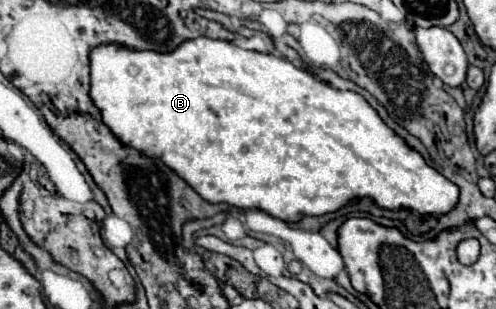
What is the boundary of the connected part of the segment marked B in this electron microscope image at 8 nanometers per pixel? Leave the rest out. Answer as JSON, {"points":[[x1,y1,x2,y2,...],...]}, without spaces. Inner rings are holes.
{"points":[[193,38,189,42,181,42,177,50,169,54,161,54,155,50,133,50,129,46,121,46,117,42,111,44,99,44,89,52,89,68,91,68,91,90,89,98,91,102,101,110,101,120,125,146,133,146,135,150,141,150,141,154,149,154,151,158,161,158,165,166,169,166,179,178,185,178,201,198,213,204,229,204,235,208,257,208,273,218,279,218,283,222,297,222,303,216,321,216,327,212,335,212,353,198,371,198,375,204,397,210,397,208,409,208,421,216,439,216,455,208,459,198,459,188,449,182,445,176,441,176,437,170,425,164,421,154,411,150,391,128,385,126,385,122,379,118,379,114,355,92,349,90,337,90,321,82,317,76,313,76,307,70,299,70,293,64,281,60,273,54,261,54,253,50,243,50,227,40,211,40,211,38]]}

